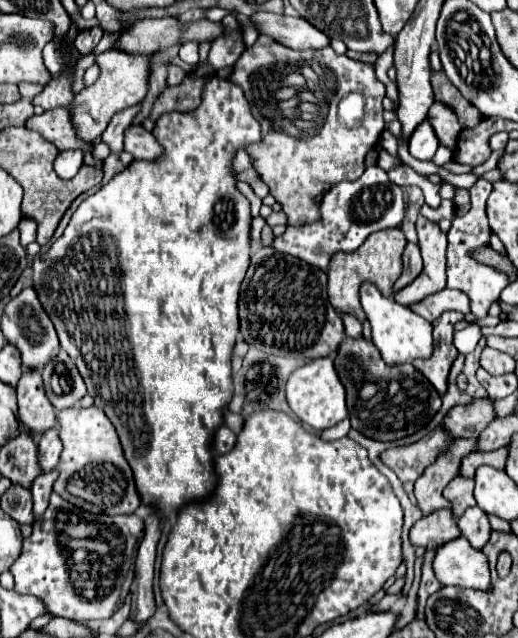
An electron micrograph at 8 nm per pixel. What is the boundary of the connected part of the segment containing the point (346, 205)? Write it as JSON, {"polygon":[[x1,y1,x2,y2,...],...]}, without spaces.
{"polygon":[[372,165,356,181,340,181,330,191,326,191,320,203,320,217,314,223,300,227,288,225,282,235,274,237,272,249,278,253,298,257,310,263,312,267,326,271,332,255,352,253,366,241,368,235,380,229,400,227,404,209,406,209,404,191,388,179,384,169]]}

